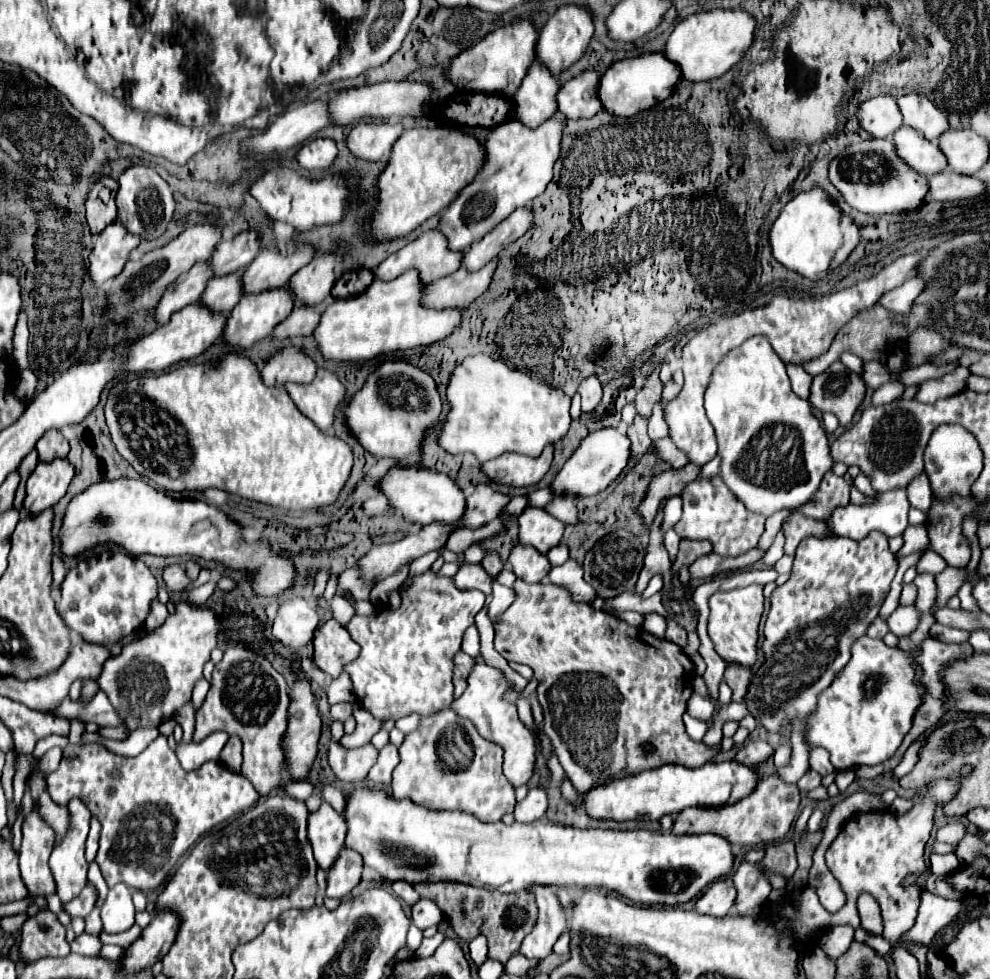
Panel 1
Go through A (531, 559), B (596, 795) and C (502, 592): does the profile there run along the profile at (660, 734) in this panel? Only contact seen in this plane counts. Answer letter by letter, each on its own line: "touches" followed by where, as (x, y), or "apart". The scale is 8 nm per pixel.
A: touches (529, 582)
B: touches (645, 770)
C: touches (506, 605)

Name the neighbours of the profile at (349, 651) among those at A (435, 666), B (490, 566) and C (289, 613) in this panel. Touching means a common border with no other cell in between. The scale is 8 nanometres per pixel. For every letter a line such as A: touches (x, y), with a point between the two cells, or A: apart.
A: touches (354, 642)
B: apart
C: touches (313, 630)

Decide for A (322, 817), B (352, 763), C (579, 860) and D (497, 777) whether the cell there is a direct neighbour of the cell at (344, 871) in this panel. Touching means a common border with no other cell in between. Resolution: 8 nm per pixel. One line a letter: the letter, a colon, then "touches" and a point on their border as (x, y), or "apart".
A: touches (334, 860)
B: apart
C: touches (356, 852)
D: apart

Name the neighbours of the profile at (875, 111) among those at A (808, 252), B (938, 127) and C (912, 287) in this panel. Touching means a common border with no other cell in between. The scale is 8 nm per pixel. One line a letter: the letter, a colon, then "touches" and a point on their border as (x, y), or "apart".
A: apart
B: touches (900, 111)
C: apart

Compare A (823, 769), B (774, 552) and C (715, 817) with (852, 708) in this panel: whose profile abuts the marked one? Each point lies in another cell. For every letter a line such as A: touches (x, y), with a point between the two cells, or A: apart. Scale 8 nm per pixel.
A: touches (828, 754)
B: apart
C: touches (784, 781)

